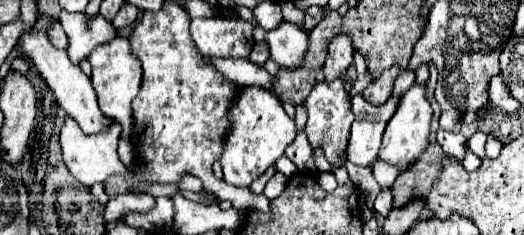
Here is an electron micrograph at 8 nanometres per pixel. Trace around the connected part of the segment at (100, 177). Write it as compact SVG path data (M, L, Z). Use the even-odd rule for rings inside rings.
M66 117L66 123L60 131L60 143L62 143L62 155L64 155L64 163L68 165L70 173L86 187L92 187L94 183L104 183L108 177L112 175L118 175L118 177L124 177L126 183L137 192L146 192L153 197L167 196L171 197L174 193L180 193L187 199L196 201L198 203L208 203L213 201L215 195L210 193L208 195L200 195L200 193L194 193L191 191L180 191L175 184L158 184L150 185L150 183L142 183L140 179L136 179L128 167L118 159L118 153L116 153L116 147L118 147L118 139L120 139L120 125L114 123L112 129L104 131L104 133L96 133L96 135L86 135L78 125L76 121L72 121L70 117Z

